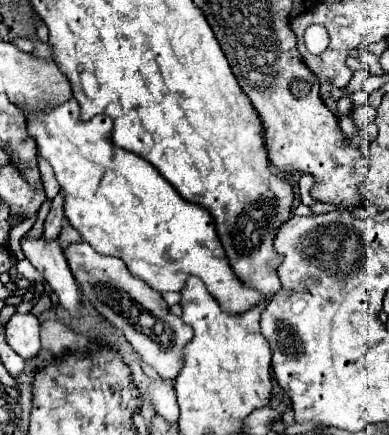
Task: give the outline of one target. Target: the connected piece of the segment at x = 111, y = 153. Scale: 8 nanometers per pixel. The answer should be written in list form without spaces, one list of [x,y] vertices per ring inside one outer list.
[[[74,98],[48,114],[42,112],[28,116],[28,132],[36,140],[40,154],[52,164],[60,190],[66,196],[64,212],[68,222],[96,252],[122,258],[128,270],[134,276],[142,278],[152,290],[180,292],[188,276],[200,276],[208,292],[216,296],[216,302],[226,312],[248,312],[248,308],[258,304],[256,290],[240,284],[240,278],[232,272],[228,256],[224,256],[224,246],[216,236],[216,224],[212,224],[212,216],[208,216],[204,208],[196,208],[196,204],[180,200],[176,188],[172,188],[172,184],[168,184],[168,180],[164,180],[164,176],[160,176],[156,168],[152,168],[152,164],[148,164],[144,158],[138,158],[128,150],[116,148],[109,138],[112,132],[108,131],[110,126],[112,120],[102,114],[94,116],[88,122],[80,120],[80,106]]]

